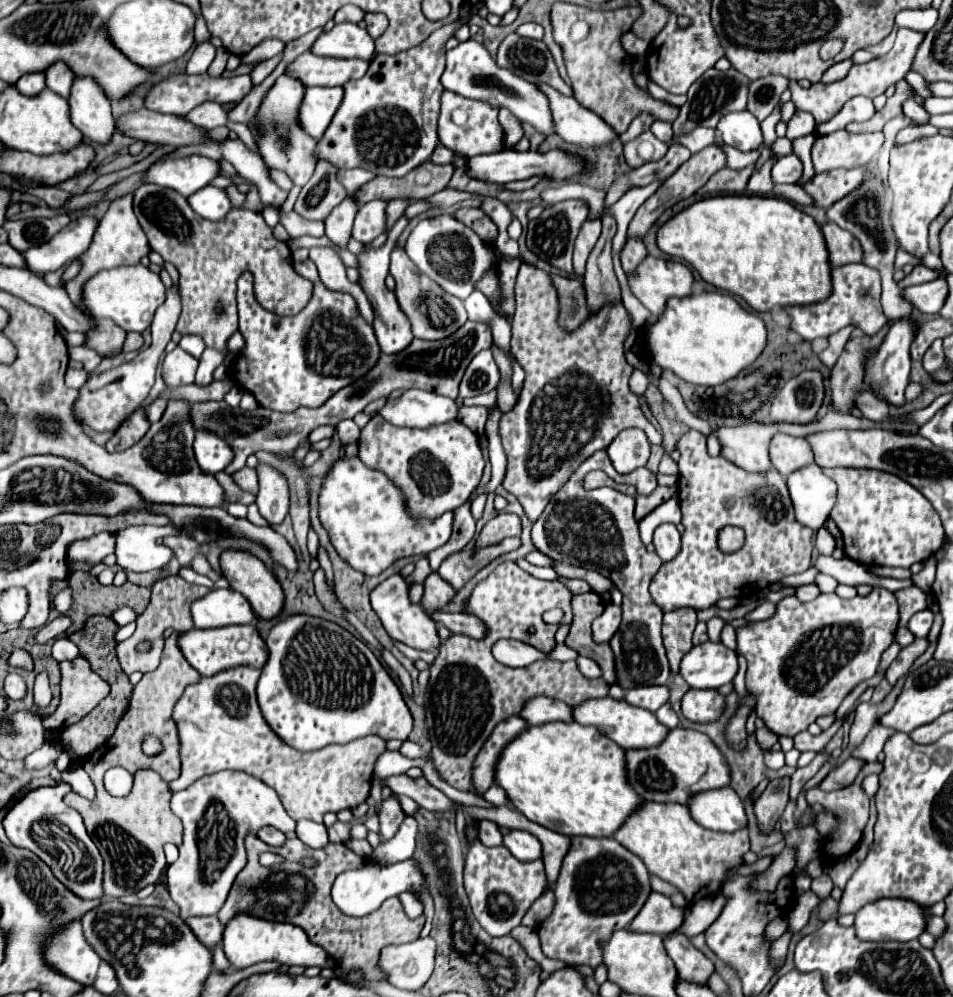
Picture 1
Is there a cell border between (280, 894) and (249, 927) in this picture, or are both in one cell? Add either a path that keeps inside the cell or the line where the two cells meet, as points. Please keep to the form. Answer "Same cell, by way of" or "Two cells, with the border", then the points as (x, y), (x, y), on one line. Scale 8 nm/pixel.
Two cells, with the border (225, 925), (232, 918), (237, 917), (238, 914), (245, 914), (254, 918), (261, 918), (263, 921), (295, 924), (303, 928), (312, 941)

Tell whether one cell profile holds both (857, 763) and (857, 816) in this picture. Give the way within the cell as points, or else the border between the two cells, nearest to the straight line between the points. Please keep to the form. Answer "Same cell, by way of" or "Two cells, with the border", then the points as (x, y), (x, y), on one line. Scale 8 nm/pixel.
Two cells, with the border (819, 787), (824, 792), (833, 792), (850, 786), (858, 777), (858, 774), (861, 774), (865, 763)

